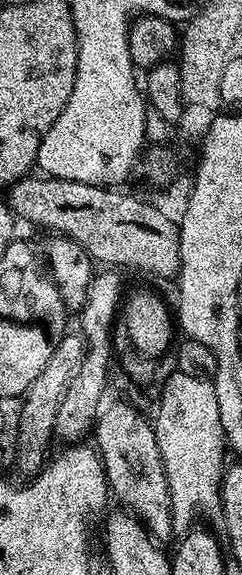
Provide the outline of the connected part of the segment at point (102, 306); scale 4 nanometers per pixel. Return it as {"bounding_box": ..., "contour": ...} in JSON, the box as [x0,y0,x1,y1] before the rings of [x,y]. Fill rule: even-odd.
{"bounding_box":[56,269,122,445],"contour":[[[100,269],[92,276],[92,284],[83,307],[79,308],[80,327],[86,340],[86,350],[82,367],[70,381],[70,389],[66,389],[66,397],[62,397],[62,405],[58,405],[56,418],[57,440],[65,439],[68,445],[81,442],[84,434],[93,430],[97,416],[100,415],[102,404],[105,402],[104,390],[108,387],[108,366],[113,366],[114,352],[112,349],[112,333],[122,307],[122,291],[120,295],[120,275],[116,269]]]}

